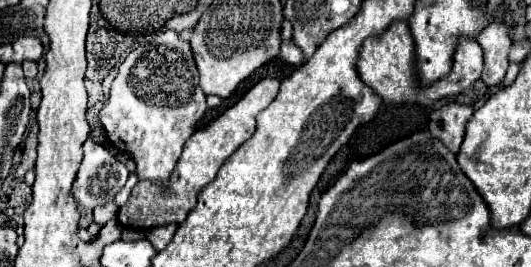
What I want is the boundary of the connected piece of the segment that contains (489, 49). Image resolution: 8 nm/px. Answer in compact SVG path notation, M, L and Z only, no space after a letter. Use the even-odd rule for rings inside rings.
M492 20L482 34L478 34L478 44L484 50L484 70L482 80L486 86L502 84L508 70L508 54L512 48L508 26L502 20Z

